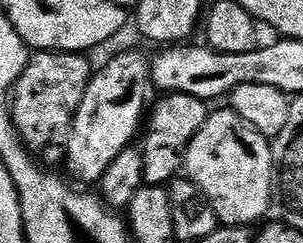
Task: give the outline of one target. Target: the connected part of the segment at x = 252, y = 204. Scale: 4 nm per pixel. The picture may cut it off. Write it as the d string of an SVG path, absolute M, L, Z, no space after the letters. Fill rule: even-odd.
M231 108L209 112L206 123L202 123L198 135L194 135L190 143L188 154L184 156L184 169L187 180L200 188L221 226L252 227L255 221L265 220L264 212L267 214L272 204L272 147L269 138L252 129Z

